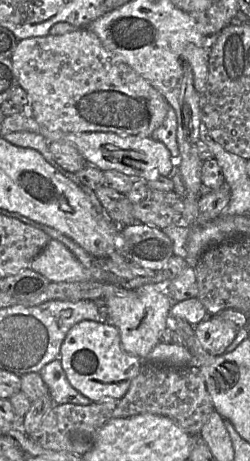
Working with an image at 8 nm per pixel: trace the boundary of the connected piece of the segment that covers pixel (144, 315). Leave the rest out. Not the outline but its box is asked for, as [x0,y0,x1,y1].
[106,284,172,359]

